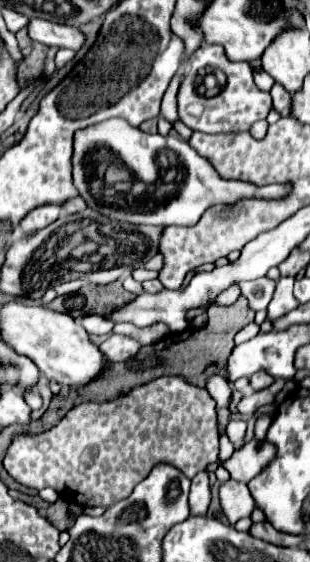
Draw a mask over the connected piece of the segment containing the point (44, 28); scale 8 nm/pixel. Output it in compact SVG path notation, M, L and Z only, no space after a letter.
M29 18L27 22L27 34L31 40L41 42L45 46L57 46L57 48L71 48L79 50L85 42L85 36L67 24L57 24L41 18Z

